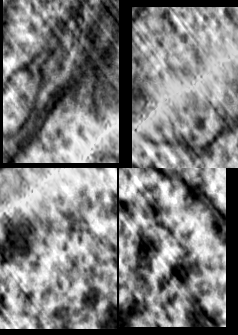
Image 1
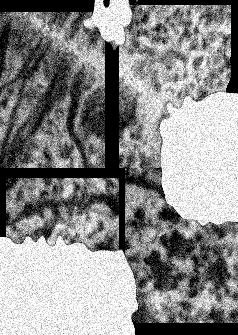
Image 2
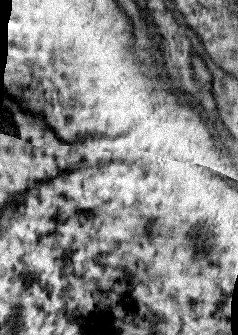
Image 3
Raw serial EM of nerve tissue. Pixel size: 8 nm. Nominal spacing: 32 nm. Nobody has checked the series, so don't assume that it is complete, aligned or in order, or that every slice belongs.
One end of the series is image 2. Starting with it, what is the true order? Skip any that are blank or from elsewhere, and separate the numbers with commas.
2, 1, 3

